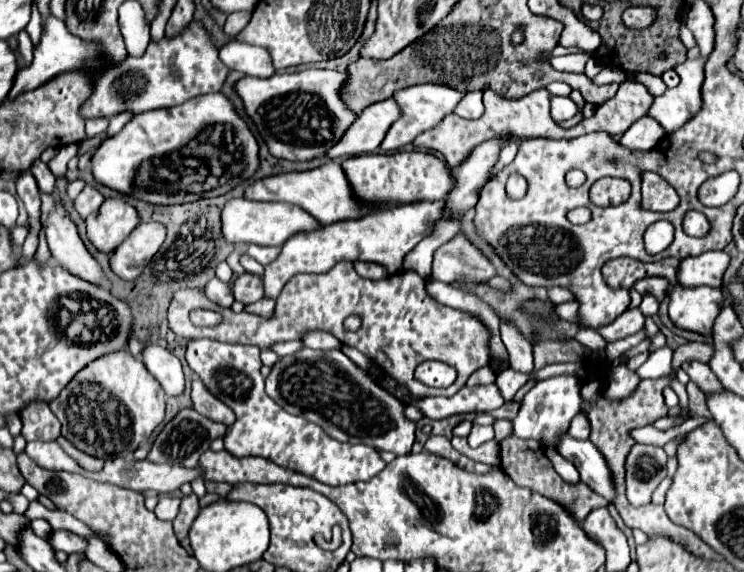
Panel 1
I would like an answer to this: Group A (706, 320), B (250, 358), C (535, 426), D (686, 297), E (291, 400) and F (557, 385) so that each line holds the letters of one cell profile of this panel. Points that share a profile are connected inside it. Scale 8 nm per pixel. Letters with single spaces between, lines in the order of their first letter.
A D
B
C F
E

